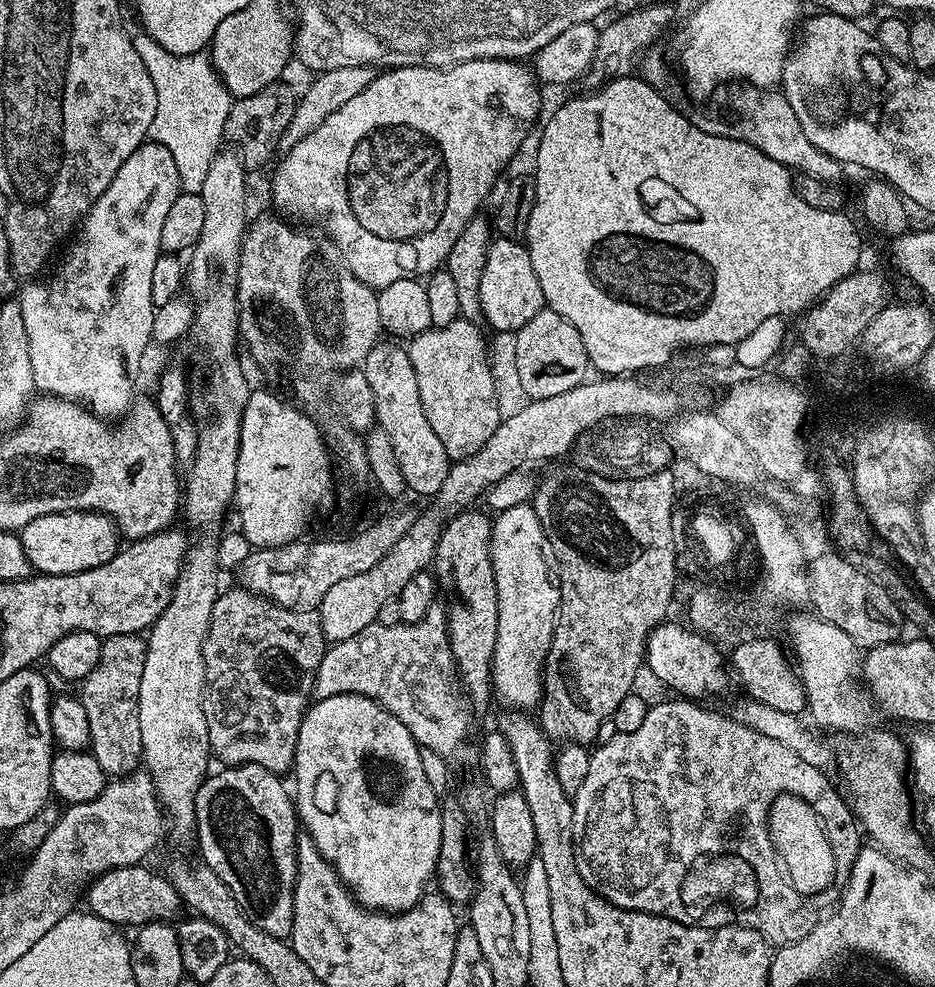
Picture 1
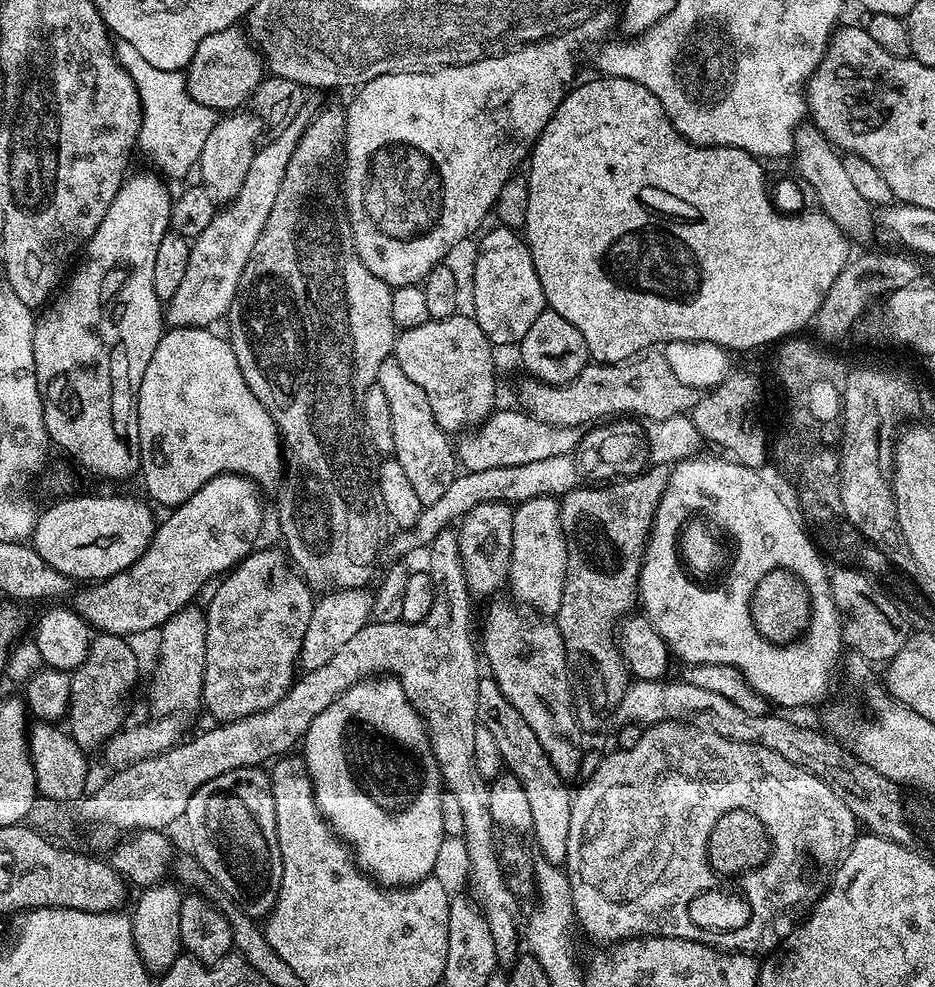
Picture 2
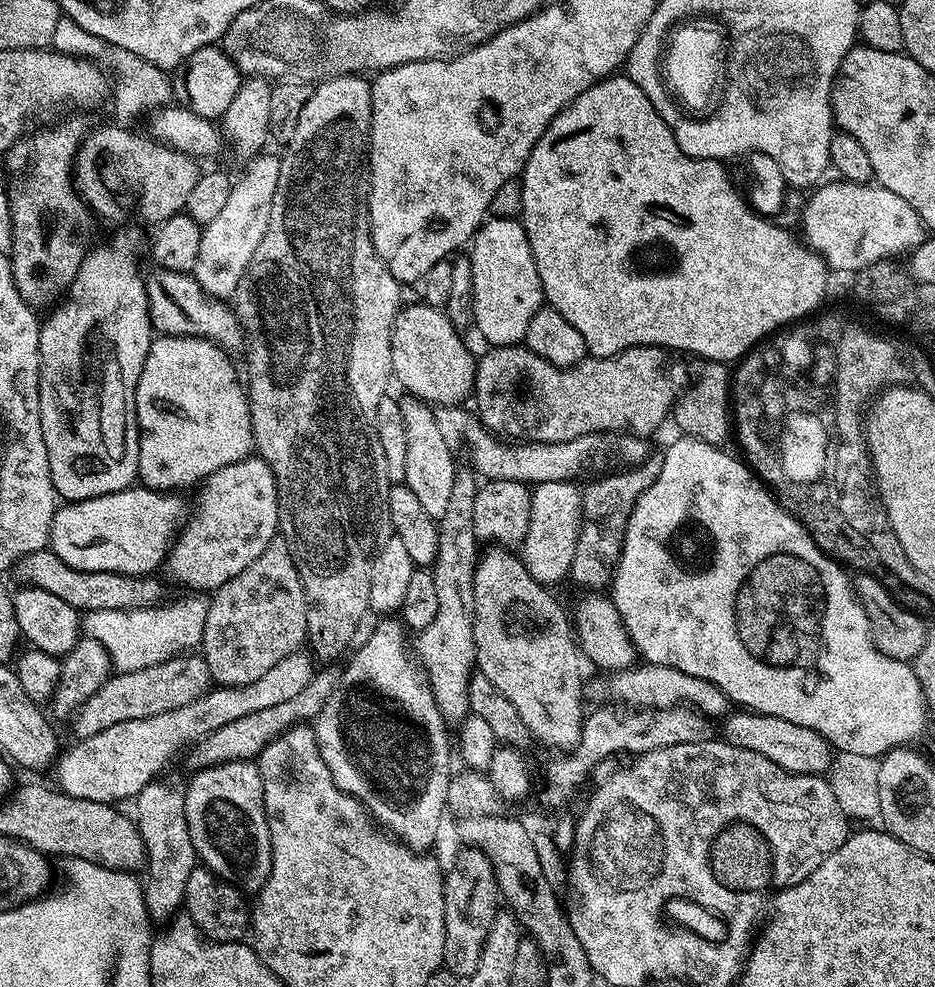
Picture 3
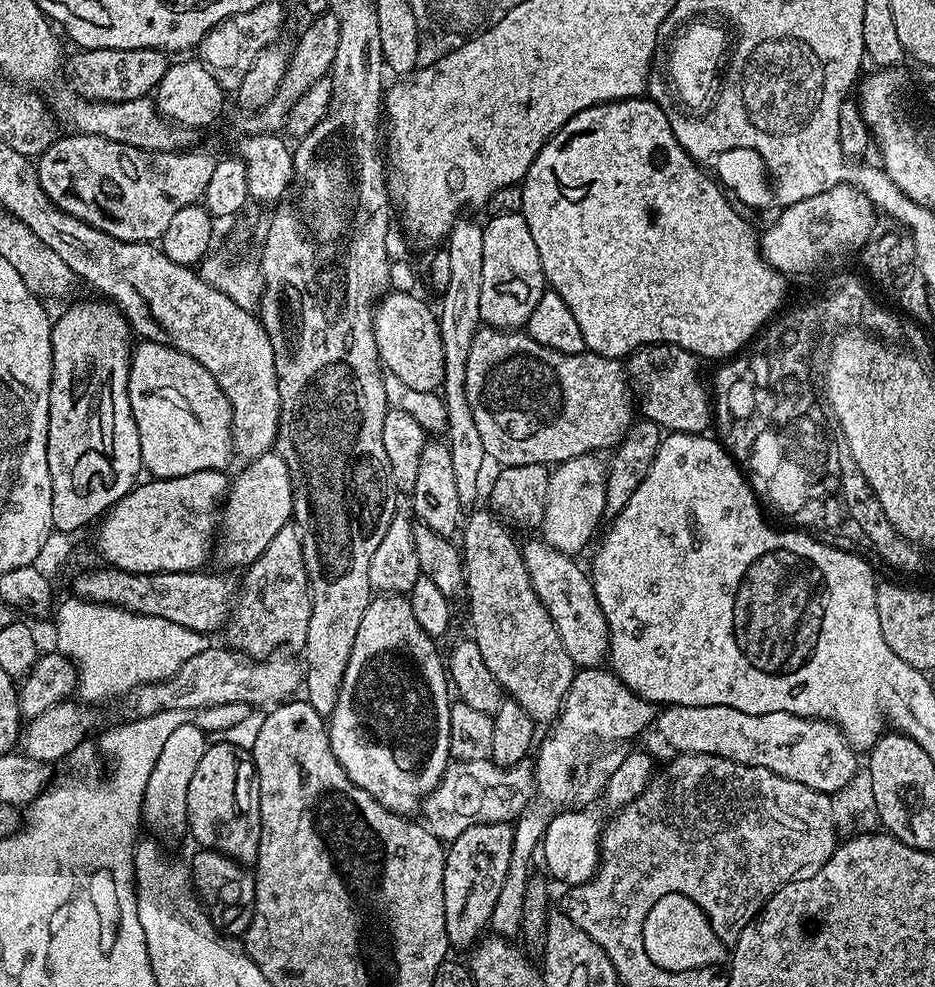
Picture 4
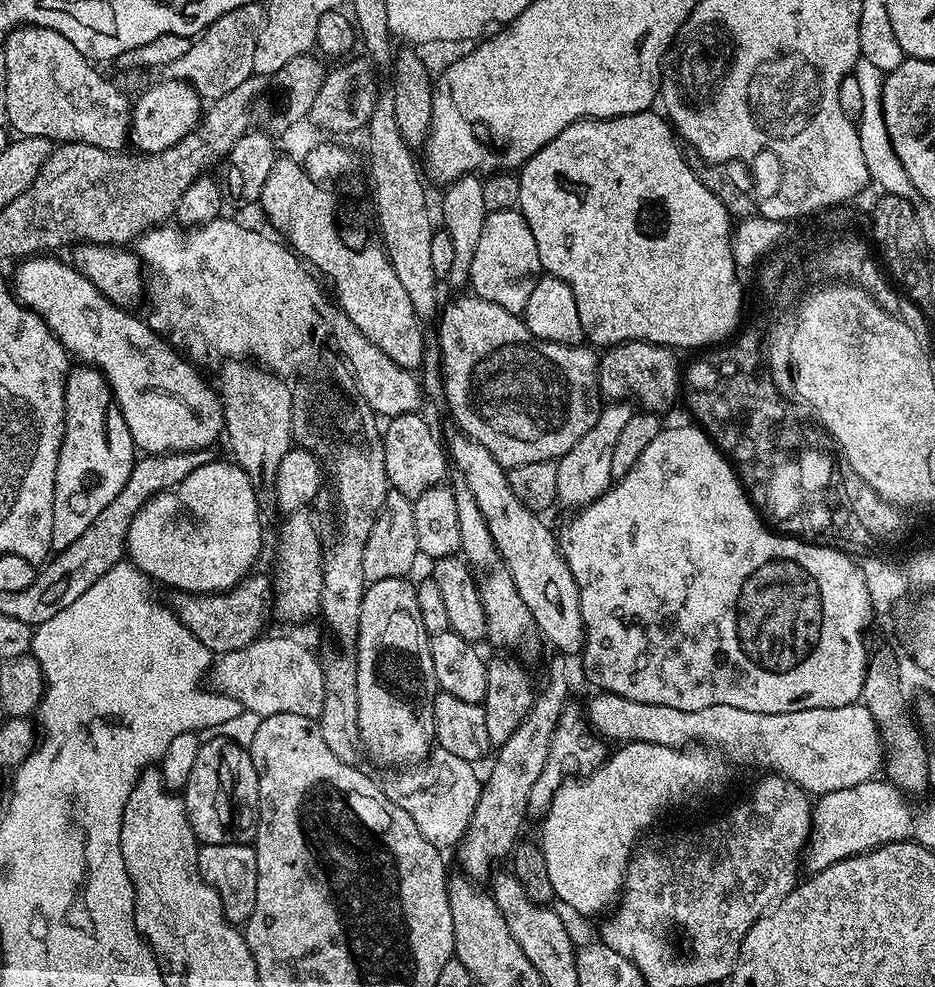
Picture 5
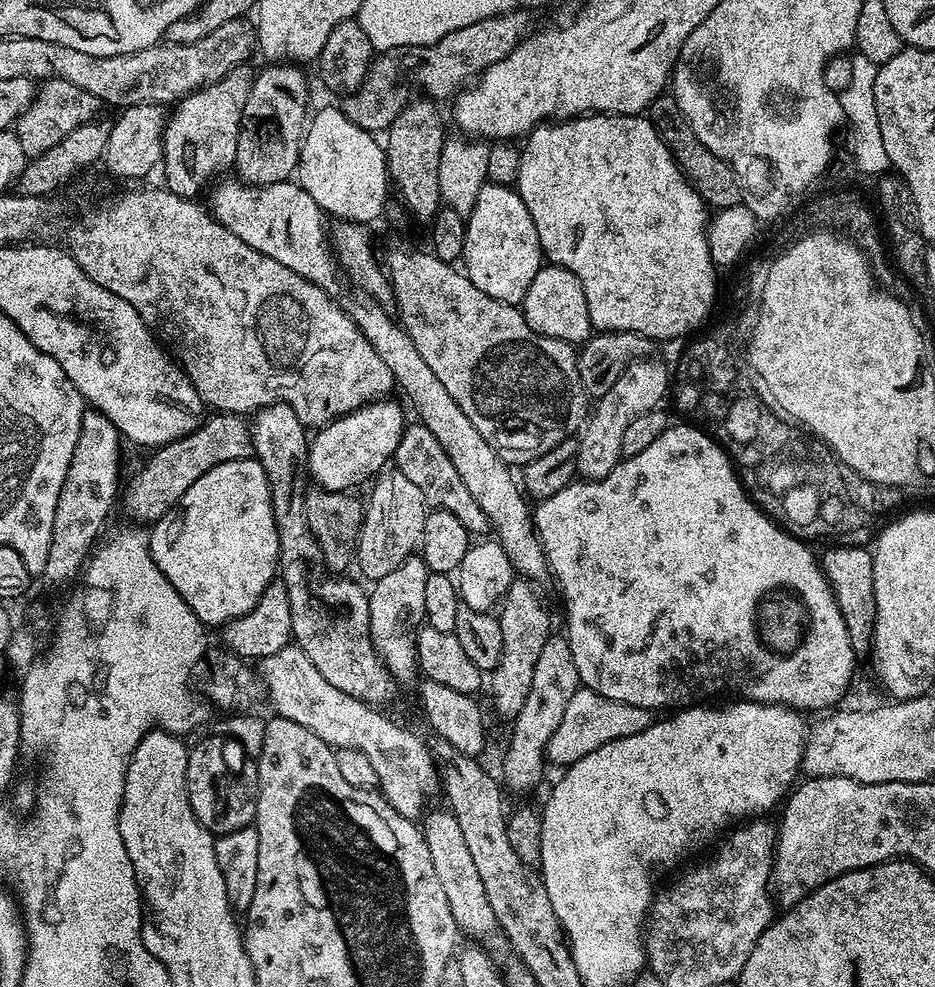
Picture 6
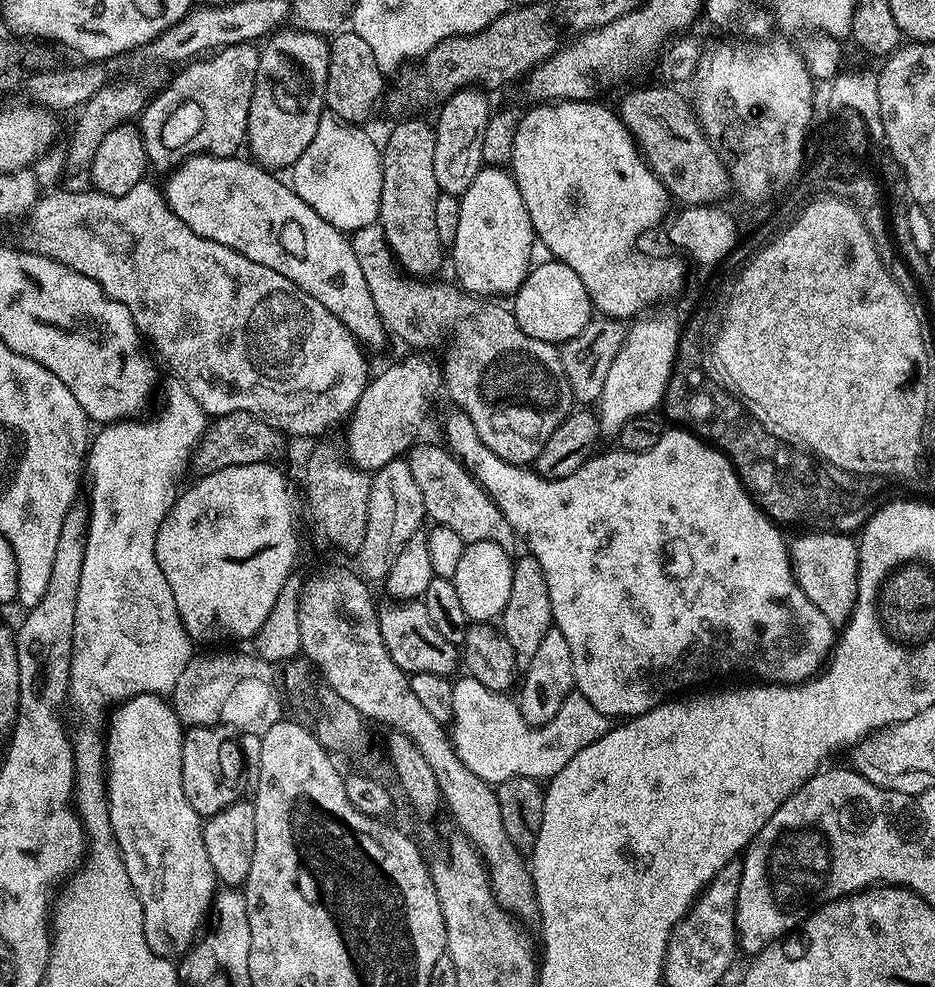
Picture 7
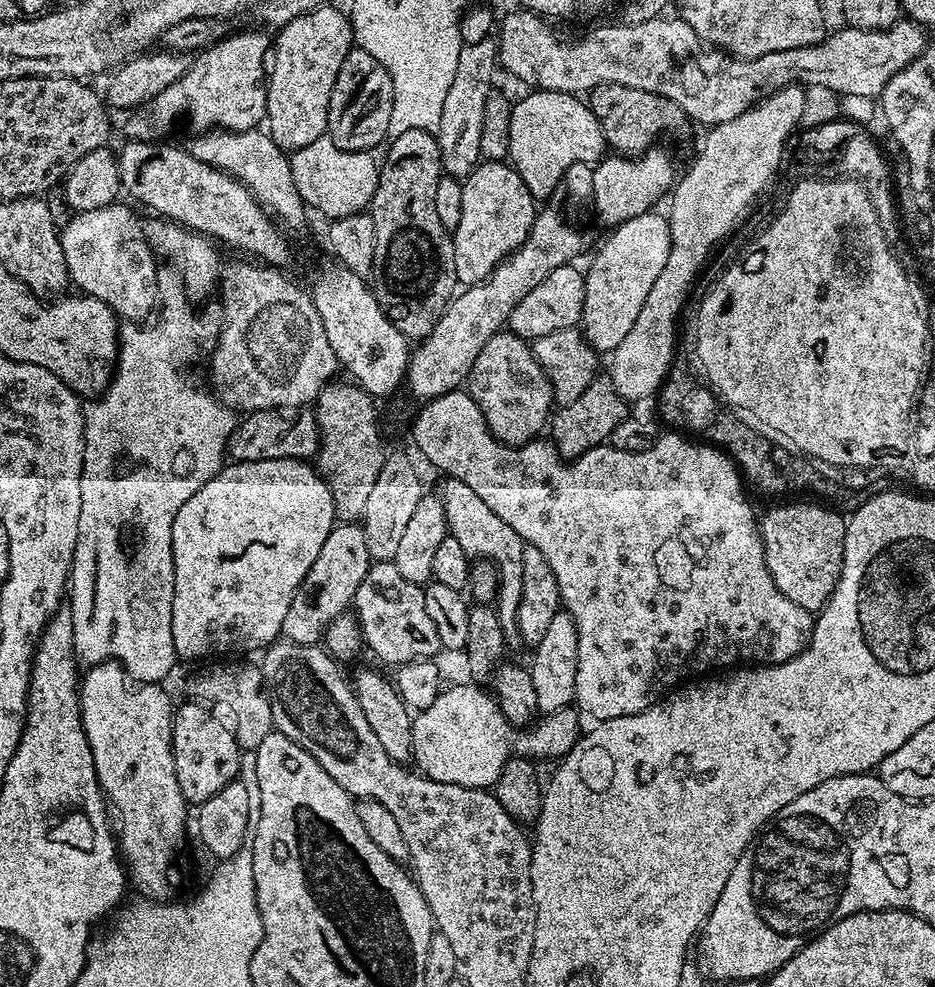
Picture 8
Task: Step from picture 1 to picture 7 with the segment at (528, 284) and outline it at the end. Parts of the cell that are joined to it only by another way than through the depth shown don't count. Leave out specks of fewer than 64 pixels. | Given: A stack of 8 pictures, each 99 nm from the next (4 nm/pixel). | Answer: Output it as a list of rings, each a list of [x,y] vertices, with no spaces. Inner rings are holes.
[[[485,166],[480,169],[478,178],[470,182],[470,186],[460,195],[460,217],[458,218],[458,234],[450,246],[450,268],[456,271],[455,283],[463,291],[477,298],[511,297],[522,286],[533,267],[532,244],[537,243],[532,231],[530,214],[526,210],[526,202],[522,202],[522,194],[518,190],[516,180],[511,171],[500,166]]]

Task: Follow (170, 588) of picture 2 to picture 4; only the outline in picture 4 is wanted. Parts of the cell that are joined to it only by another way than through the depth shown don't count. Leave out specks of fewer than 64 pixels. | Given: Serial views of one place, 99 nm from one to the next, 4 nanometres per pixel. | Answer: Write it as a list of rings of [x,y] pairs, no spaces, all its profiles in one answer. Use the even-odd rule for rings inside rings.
[[[274,450],[267,452],[256,460],[247,461],[243,467],[237,476],[231,477],[230,491],[222,504],[222,535],[214,548],[215,559],[220,559],[228,570],[247,569],[249,564],[260,557],[262,550],[274,542],[274,534],[278,534],[278,530],[282,530],[282,526],[292,520],[292,472],[278,453]]]

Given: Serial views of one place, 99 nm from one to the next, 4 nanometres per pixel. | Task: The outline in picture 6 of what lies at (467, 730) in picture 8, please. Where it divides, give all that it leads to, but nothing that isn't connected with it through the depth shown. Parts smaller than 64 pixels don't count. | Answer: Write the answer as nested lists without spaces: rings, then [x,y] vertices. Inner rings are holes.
[[[581,686],[577,688],[574,698],[566,702],[562,726],[554,730],[554,738],[550,738],[546,756],[551,763],[553,760],[556,764],[567,766],[586,758],[586,754],[598,750],[598,746],[606,746],[606,742],[630,738],[630,734],[642,734],[642,730],[646,730],[653,722],[654,716],[649,709],[602,698],[602,694]]]

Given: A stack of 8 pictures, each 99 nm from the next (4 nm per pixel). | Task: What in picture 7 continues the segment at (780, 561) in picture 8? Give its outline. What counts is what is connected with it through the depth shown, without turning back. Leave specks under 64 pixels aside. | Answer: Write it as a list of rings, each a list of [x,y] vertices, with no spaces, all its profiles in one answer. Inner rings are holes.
[[[808,530],[796,541],[791,541],[792,573],[802,586],[802,592],[834,626],[848,623],[856,605],[858,594],[858,562],[860,545],[851,535],[843,532],[818,532]]]

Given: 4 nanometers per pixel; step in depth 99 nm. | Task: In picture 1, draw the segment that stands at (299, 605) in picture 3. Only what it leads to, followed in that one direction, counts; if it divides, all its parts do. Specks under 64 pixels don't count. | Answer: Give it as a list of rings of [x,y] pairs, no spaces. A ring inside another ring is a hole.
[[[235,586],[229,590],[221,591],[220,597],[214,602],[210,614],[210,626],[204,639],[204,713],[206,714],[206,726],[210,734],[211,755],[221,760],[221,765],[235,766],[238,764],[257,764],[266,770],[277,774],[291,769],[296,762],[296,743],[298,742],[298,730],[300,723],[304,721],[304,713],[310,707],[313,699],[312,687],[318,674],[318,666],[322,662],[326,651],[324,632],[320,628],[320,618],[315,611],[301,610],[299,608],[284,608],[280,604],[260,597],[256,593],[248,592],[241,586]]]

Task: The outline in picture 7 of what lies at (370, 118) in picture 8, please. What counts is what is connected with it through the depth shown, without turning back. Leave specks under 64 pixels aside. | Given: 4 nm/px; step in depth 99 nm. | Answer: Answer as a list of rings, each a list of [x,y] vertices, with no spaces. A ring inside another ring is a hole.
[[[341,30],[331,37],[328,45],[330,66],[326,78],[324,102],[327,111],[337,120],[353,126],[367,125],[376,103],[381,103],[386,92],[386,73],[378,66],[378,58],[370,51],[370,46],[351,30]]]

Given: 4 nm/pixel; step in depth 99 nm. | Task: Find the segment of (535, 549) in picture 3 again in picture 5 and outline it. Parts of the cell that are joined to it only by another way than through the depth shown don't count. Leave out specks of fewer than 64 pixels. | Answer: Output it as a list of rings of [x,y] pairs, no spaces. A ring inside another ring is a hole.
[[[612,402],[601,407],[598,422],[574,442],[572,449],[560,457],[556,464],[558,470],[558,486],[556,487],[556,499],[559,507],[579,510],[599,500],[614,483],[612,463],[614,462],[614,445],[626,422],[630,422],[634,408],[628,402]]]

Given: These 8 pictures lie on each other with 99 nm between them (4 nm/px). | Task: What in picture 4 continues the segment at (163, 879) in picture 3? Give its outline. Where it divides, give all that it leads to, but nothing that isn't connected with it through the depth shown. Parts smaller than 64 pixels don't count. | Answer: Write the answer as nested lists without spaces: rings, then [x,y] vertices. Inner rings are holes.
[[[183,723],[166,738],[158,760],[151,771],[150,779],[143,794],[141,817],[143,823],[152,826],[159,837],[176,838],[185,835],[188,829],[188,807],[190,781],[194,778],[196,767],[202,760],[208,745],[205,729],[199,724]]]

